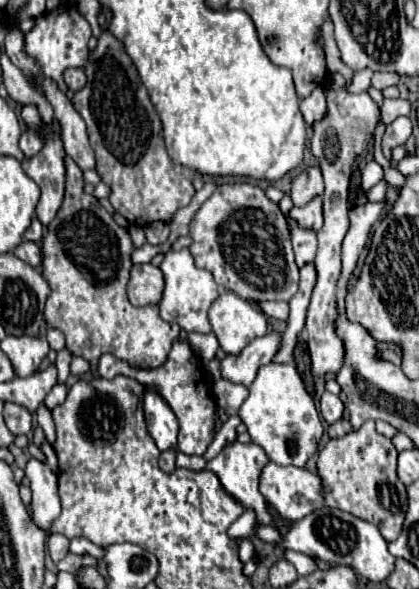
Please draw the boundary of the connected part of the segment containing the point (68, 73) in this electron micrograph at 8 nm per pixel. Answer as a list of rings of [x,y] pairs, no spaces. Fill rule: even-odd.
[[[67,68],[67,70],[63,72],[63,80],[65,80],[65,84],[67,84],[73,92],[77,92],[77,90],[81,90],[81,88],[85,86],[85,74],[83,74],[81,68]]]

